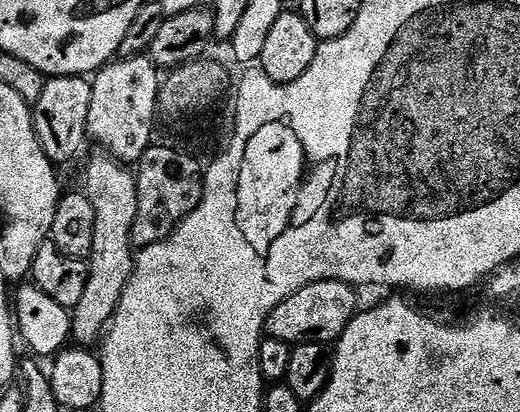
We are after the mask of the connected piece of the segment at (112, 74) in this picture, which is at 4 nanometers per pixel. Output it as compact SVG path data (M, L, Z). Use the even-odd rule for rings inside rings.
M150 57L119 58L108 62L91 82L88 135L96 138L112 158L118 158L124 164L138 163L139 157L153 144L155 113L158 115L161 110L160 85L161 71Z

